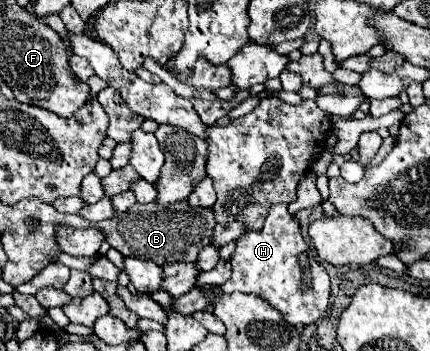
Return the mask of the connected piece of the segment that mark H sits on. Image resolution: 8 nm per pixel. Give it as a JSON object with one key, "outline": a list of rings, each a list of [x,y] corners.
{"outline":[[[285,203],[269,209],[265,225],[259,231],[249,231],[235,241],[237,249],[231,257],[233,275],[221,285],[223,293],[255,293],[279,309],[289,325],[305,327],[315,323],[329,303],[329,275],[315,259],[313,249],[305,241],[297,219],[287,211]]]}

